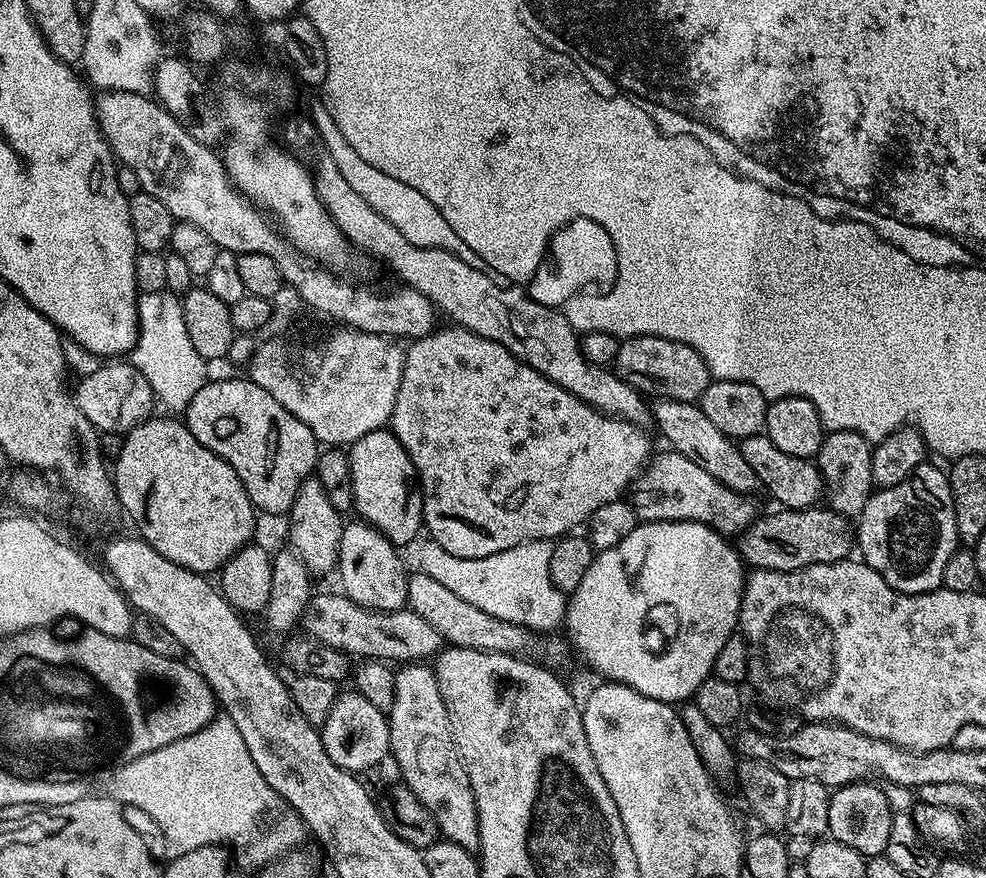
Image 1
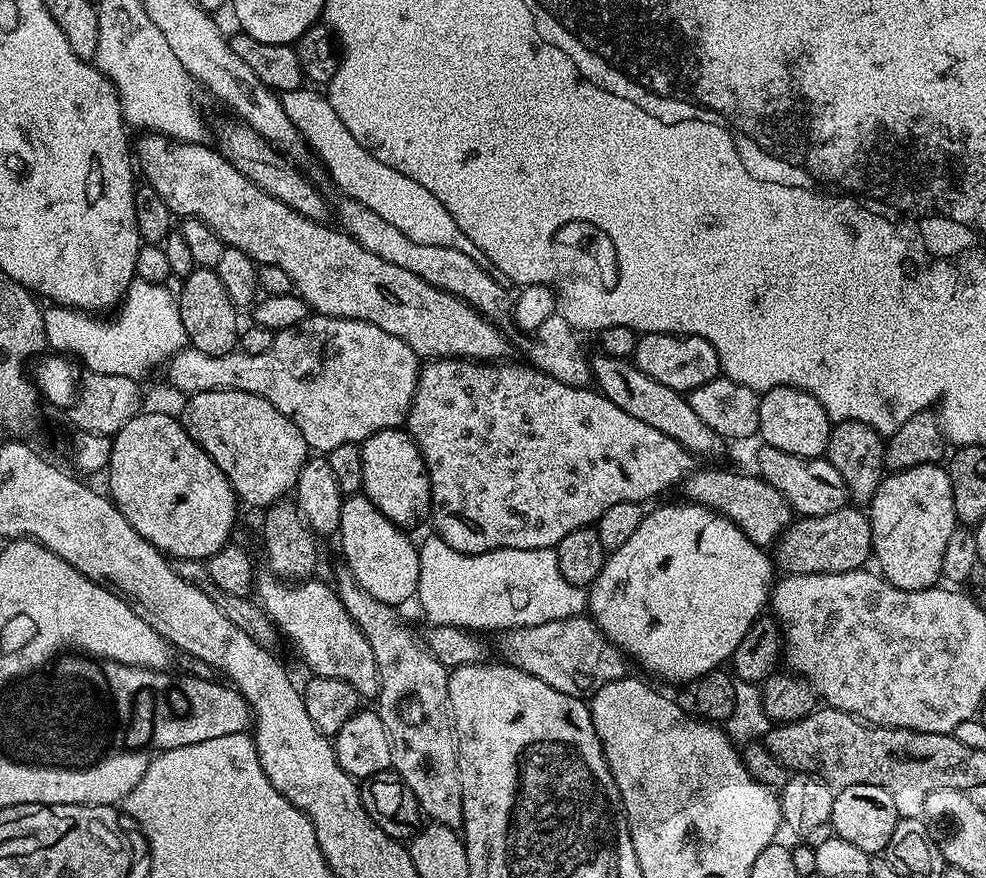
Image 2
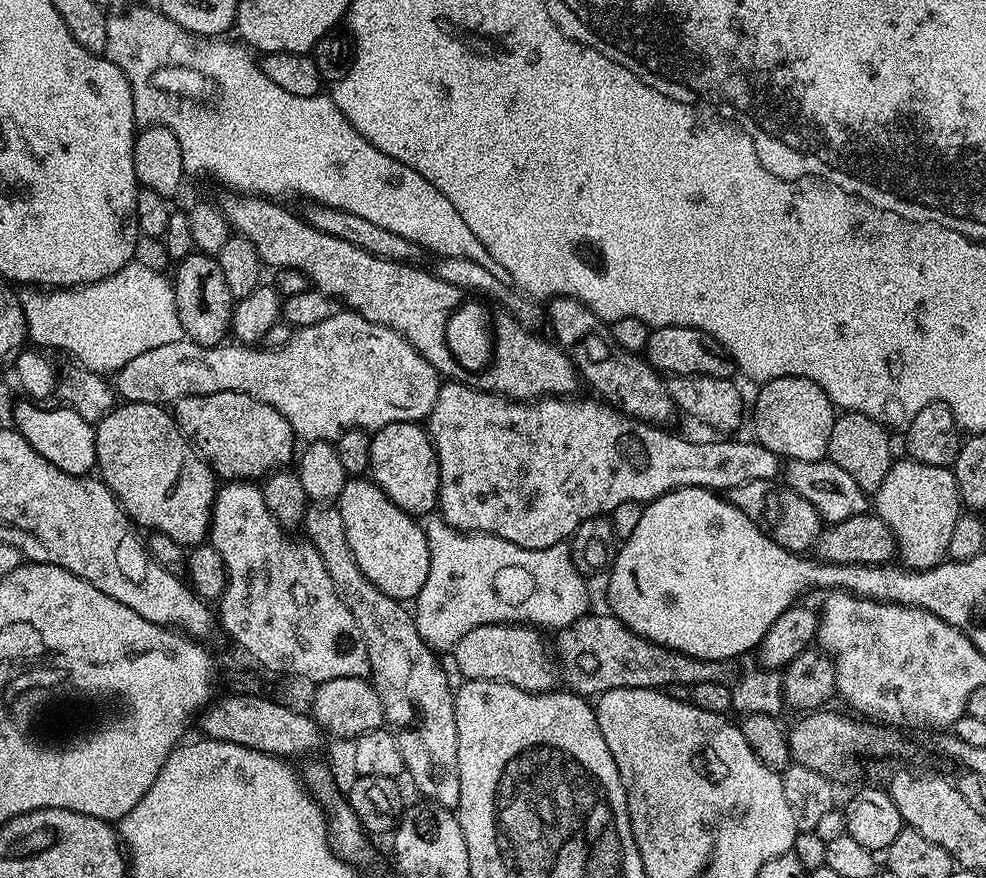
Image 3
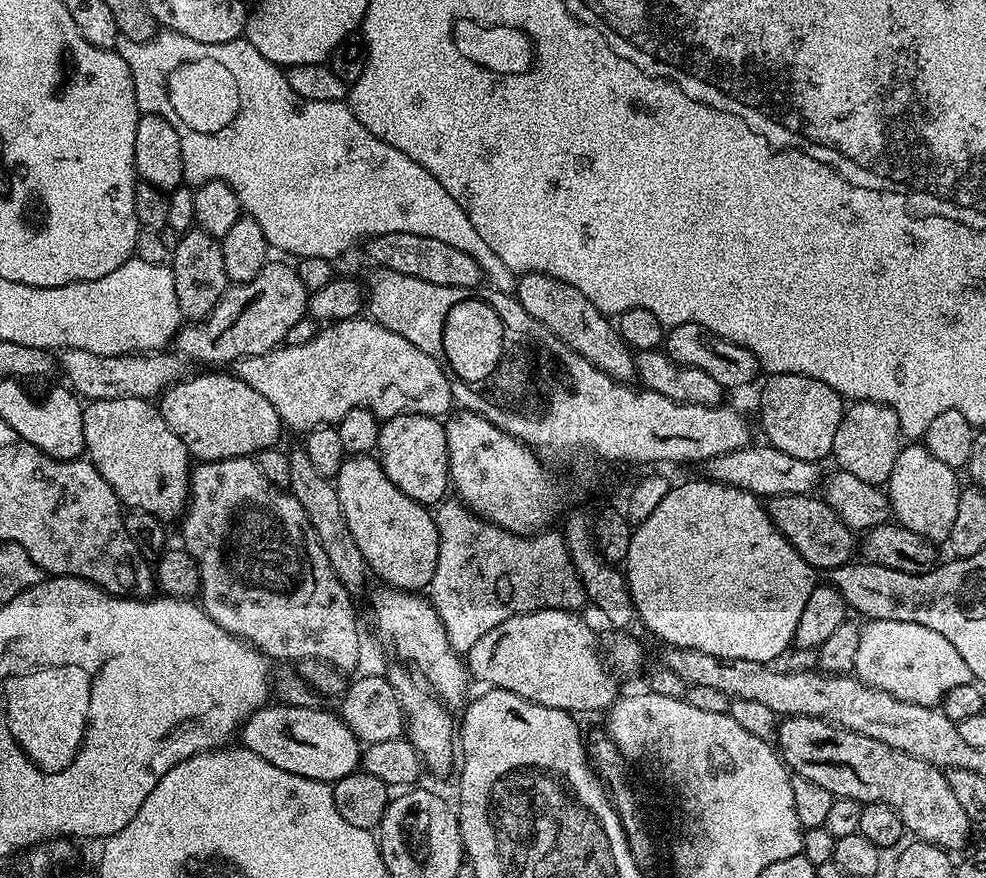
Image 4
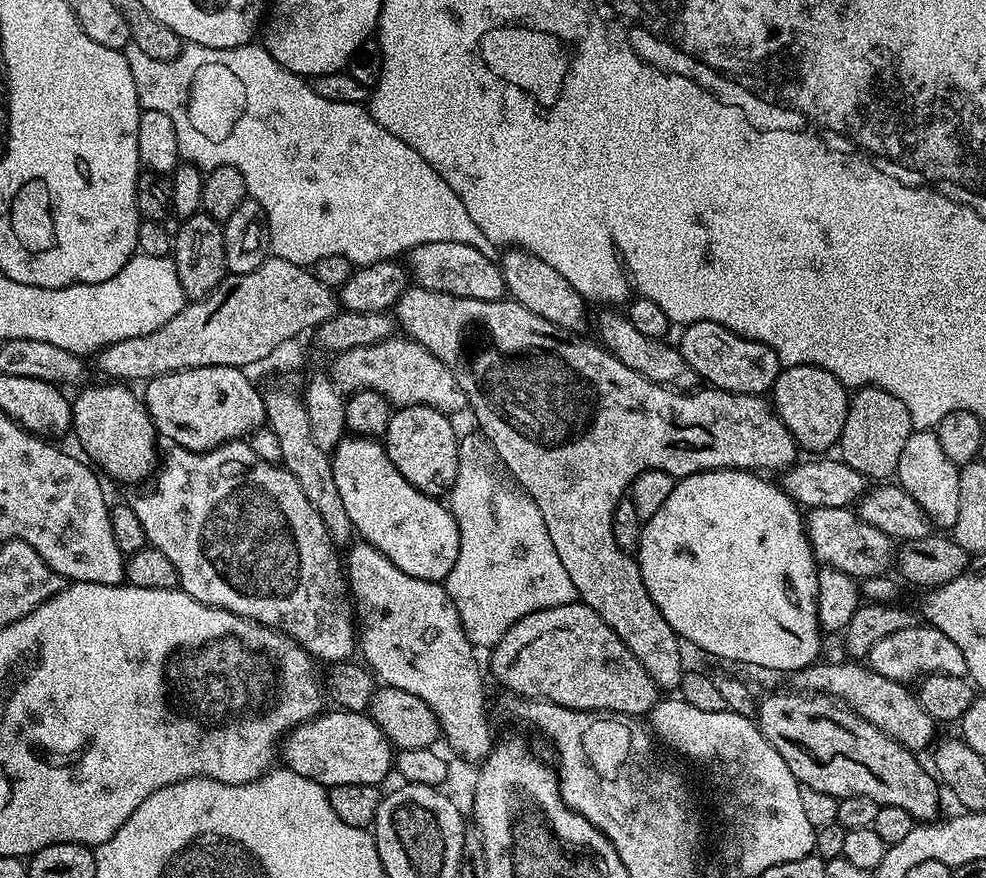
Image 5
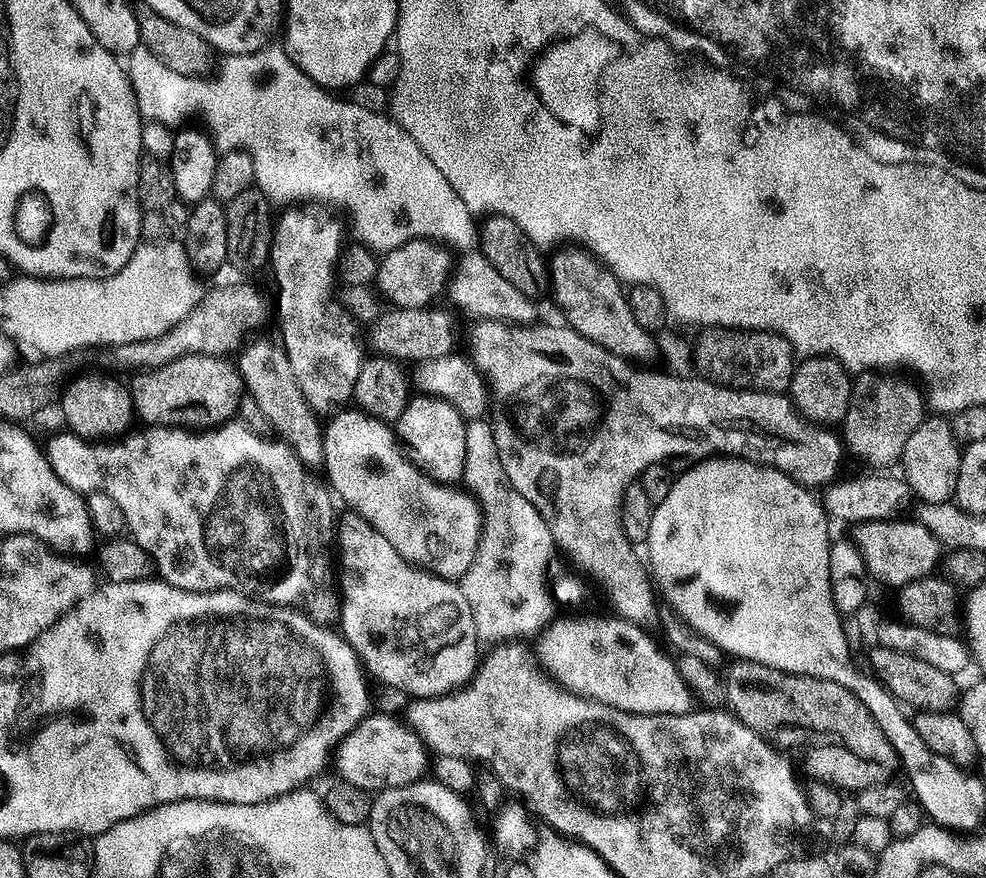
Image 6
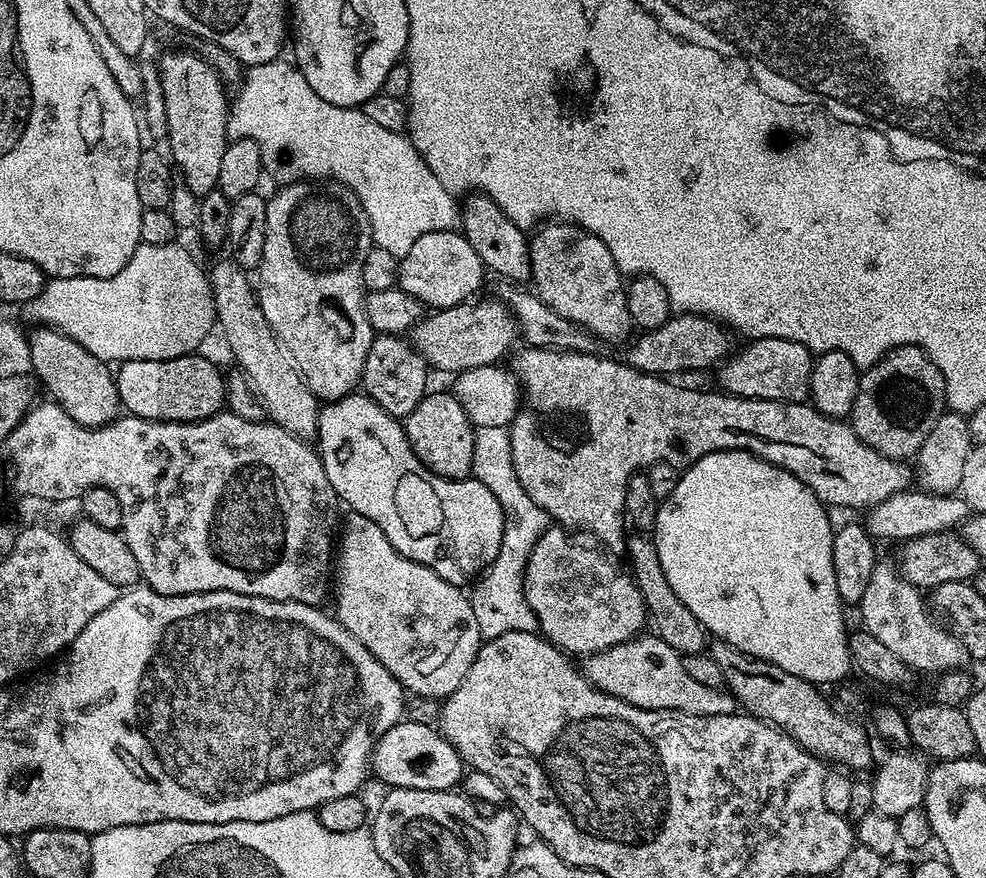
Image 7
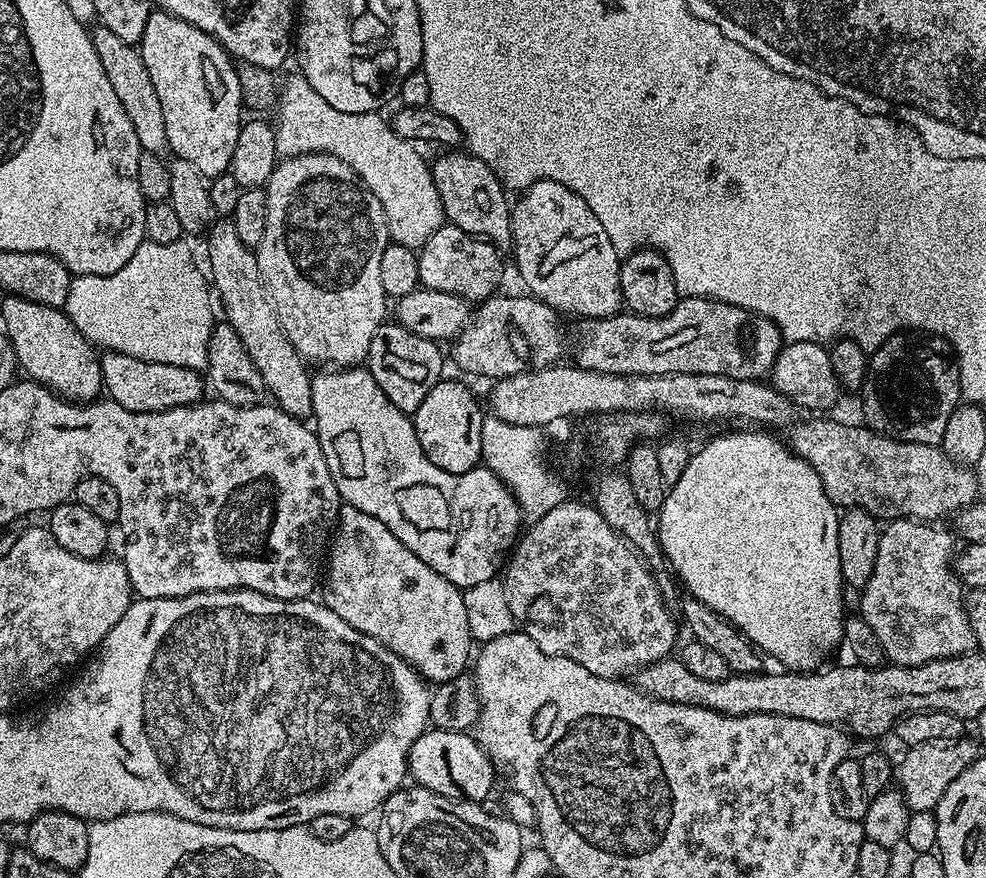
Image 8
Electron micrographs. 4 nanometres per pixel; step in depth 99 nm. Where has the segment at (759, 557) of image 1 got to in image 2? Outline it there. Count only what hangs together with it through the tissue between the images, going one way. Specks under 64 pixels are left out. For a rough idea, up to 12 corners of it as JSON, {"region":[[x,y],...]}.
{"region":[[859,507],[793,519],[774,545],[788,574],[852,572],[872,556]]}

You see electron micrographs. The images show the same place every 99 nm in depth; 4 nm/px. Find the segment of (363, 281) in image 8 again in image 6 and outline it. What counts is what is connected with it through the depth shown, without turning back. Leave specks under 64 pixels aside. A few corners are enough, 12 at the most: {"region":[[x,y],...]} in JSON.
{"region":[[307,207],[272,233],[280,336],[310,410],[347,409],[366,359],[331,300],[340,228]]}

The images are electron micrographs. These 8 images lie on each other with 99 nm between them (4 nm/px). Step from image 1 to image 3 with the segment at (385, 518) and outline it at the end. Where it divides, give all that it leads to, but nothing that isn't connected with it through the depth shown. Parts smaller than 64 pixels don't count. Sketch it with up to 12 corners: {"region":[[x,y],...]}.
{"region":[[423,423],[371,433],[371,480],[403,512],[437,511],[438,458]]}

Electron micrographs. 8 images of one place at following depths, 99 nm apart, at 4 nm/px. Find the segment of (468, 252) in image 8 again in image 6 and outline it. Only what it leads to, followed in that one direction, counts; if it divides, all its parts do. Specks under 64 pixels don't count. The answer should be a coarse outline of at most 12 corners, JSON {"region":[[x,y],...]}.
{"region":[[411,240],[383,253],[375,291],[394,308],[445,291],[447,247]]}

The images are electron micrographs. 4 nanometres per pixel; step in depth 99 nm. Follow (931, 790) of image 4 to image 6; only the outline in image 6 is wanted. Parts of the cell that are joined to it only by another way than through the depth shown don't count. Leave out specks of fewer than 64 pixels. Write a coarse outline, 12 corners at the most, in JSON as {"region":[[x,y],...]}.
{"region":[[729,663],[727,707],[852,794],[898,757],[846,686]]}

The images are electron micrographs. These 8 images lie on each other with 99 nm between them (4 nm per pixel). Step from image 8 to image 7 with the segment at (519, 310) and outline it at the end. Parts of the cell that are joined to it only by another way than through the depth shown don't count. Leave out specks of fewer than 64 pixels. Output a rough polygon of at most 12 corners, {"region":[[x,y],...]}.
{"region":[[500,298],[433,311],[412,347],[433,369],[500,364],[518,325]]}

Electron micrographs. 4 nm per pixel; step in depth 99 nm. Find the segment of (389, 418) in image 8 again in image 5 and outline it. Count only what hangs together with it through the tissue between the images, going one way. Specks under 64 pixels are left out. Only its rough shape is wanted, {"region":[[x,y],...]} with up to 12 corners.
{"region":[[379,439],[330,459],[355,535],[402,574],[443,582],[447,503],[410,486]]}

